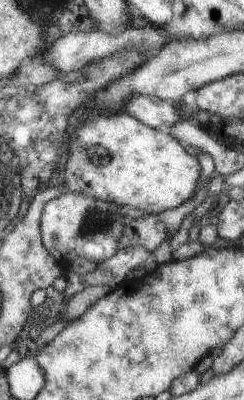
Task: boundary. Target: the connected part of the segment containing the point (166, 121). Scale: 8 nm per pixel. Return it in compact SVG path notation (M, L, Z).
M134 95L122 105L122 111L148 127L166 130L180 119L180 115L176 111L176 104L173 101L161 100L157 97Z

